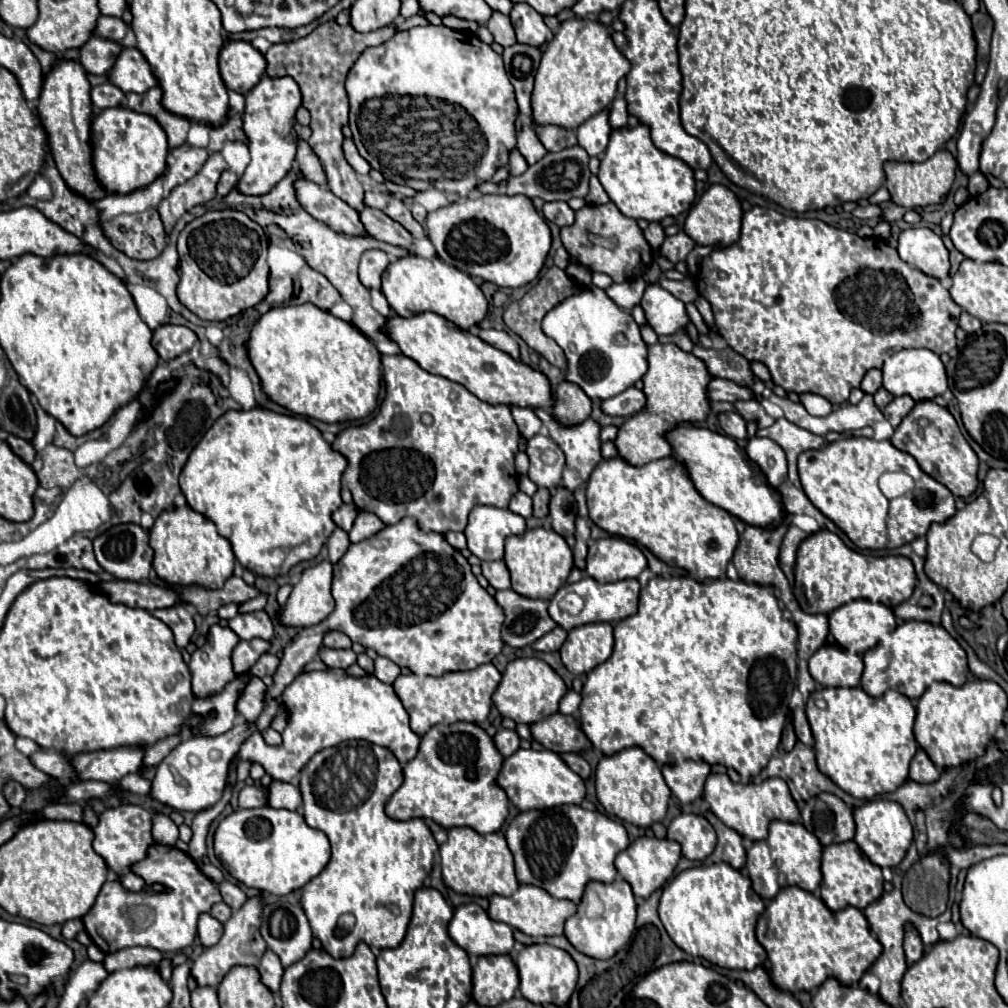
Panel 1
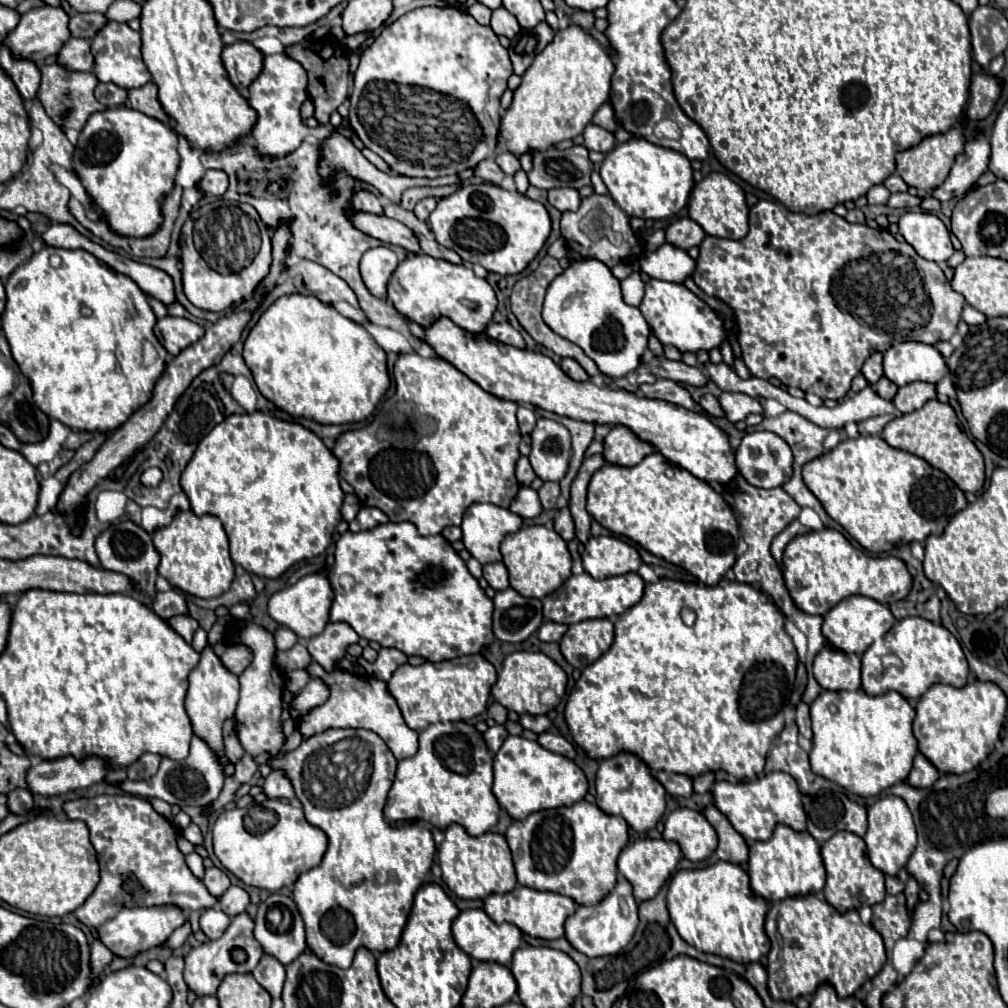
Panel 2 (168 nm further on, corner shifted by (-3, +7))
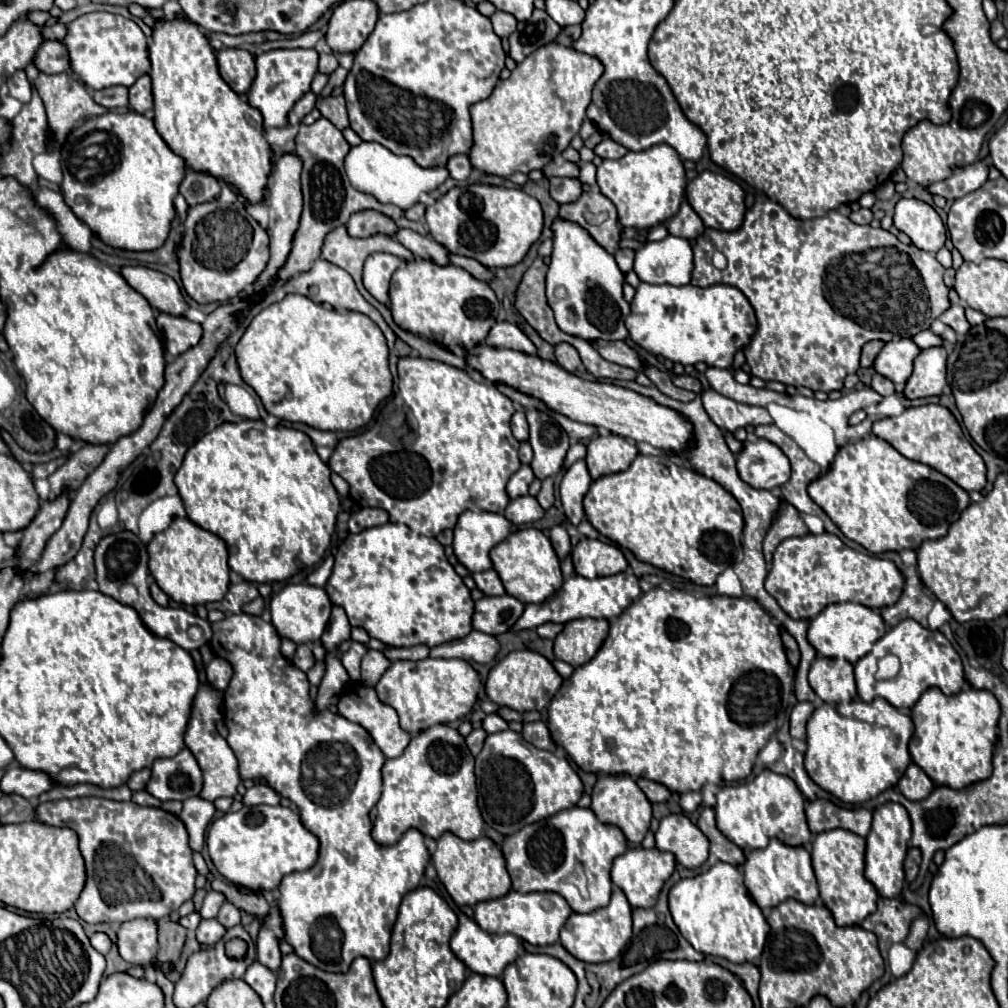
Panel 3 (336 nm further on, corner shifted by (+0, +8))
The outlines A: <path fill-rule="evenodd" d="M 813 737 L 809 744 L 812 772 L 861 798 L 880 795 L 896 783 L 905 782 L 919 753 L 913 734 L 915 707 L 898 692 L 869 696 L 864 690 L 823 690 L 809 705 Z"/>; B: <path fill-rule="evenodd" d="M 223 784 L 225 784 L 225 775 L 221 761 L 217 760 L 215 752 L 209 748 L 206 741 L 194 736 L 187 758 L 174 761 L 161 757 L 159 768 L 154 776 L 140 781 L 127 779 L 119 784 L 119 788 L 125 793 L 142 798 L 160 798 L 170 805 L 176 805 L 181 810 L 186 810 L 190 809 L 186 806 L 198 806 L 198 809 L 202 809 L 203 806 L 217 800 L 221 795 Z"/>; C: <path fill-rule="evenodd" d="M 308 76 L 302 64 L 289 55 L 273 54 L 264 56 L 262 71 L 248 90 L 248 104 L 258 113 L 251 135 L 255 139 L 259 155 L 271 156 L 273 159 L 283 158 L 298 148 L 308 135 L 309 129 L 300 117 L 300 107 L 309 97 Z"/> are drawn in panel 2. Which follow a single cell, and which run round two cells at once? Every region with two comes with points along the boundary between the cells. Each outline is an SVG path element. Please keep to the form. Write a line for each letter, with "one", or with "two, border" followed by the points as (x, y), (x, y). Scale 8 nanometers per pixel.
A: one
B: one
C: one

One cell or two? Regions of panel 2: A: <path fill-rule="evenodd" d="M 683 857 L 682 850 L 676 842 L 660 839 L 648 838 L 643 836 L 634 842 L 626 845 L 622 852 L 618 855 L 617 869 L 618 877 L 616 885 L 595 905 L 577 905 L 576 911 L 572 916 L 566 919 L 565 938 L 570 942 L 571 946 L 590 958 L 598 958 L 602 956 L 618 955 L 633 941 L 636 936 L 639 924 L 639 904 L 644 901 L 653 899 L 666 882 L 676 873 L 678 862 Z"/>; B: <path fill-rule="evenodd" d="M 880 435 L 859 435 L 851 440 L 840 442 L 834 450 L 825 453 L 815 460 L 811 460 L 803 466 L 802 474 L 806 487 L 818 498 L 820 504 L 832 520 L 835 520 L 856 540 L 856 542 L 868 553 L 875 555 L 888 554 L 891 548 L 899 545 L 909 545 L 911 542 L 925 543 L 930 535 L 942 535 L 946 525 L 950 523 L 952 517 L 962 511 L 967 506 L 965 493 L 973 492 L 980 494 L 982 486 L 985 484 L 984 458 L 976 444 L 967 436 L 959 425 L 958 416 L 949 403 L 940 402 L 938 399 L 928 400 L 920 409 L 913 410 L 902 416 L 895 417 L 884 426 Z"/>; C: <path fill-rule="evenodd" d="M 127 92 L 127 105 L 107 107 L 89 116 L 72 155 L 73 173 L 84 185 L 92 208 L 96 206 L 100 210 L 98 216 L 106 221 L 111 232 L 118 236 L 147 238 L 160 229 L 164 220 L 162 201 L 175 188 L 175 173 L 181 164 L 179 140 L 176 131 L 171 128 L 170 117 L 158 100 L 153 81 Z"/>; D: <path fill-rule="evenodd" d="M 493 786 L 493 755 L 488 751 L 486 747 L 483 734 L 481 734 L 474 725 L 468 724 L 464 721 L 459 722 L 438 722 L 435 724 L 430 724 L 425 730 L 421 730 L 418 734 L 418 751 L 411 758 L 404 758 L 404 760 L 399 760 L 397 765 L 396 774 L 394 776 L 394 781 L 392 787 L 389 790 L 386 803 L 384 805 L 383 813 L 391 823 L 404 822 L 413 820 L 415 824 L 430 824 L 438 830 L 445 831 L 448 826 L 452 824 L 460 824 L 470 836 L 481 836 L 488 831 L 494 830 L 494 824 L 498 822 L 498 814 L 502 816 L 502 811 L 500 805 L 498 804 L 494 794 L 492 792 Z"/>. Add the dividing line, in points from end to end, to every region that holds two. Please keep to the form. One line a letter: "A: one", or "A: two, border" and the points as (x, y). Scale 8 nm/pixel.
A: two, border (619, 875), (629, 883), (633, 897), (638, 904)
B: two, border (880, 434), (892, 447), (913, 453), (940, 469), (964, 493)
C: two, border (127, 104), (149, 115), (170, 125)
D: one

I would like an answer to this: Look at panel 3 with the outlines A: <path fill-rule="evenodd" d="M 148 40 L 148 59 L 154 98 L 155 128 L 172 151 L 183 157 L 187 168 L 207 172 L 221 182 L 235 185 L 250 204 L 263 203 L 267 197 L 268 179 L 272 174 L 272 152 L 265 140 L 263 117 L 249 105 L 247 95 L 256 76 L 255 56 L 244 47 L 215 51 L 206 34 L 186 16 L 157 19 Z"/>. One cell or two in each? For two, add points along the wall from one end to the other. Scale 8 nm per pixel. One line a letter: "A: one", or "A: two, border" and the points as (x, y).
A: two, border (216, 51), (215, 56), (220, 76), (240, 95)

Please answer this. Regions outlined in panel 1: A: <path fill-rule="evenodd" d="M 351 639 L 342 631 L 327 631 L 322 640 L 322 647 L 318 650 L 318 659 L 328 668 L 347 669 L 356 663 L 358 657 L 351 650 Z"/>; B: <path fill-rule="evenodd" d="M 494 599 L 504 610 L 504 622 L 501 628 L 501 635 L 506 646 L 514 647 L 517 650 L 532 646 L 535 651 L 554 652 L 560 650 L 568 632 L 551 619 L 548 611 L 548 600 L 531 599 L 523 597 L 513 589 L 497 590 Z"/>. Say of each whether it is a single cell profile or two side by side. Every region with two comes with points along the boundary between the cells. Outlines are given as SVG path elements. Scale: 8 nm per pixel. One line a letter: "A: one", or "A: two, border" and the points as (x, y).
A: two, border (322, 645), (333, 648), (350, 648)
B: two, border (558, 626), (543, 634), (532, 645)

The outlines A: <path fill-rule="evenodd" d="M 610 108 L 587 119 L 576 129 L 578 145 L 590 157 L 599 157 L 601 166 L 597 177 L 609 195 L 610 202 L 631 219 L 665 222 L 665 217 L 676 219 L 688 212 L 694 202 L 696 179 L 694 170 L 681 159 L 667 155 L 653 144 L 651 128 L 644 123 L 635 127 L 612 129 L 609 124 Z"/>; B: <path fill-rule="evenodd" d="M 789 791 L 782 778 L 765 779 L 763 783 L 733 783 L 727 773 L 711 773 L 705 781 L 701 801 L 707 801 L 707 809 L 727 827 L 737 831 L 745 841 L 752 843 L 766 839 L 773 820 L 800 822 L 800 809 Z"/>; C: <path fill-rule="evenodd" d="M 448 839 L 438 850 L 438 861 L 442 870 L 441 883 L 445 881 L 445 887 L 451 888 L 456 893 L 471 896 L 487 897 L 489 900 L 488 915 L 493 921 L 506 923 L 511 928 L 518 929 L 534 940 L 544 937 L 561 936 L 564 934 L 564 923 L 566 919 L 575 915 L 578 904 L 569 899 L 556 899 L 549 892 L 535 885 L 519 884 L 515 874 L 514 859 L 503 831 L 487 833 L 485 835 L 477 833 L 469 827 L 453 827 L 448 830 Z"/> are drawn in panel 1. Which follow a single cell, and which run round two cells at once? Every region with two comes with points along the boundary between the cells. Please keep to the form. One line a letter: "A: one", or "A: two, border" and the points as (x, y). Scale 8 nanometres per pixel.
A: two, border (612, 129), (606, 144), (601, 158)
B: one
C: two, border (519, 884), (507, 896), (493, 894), (487, 897)

